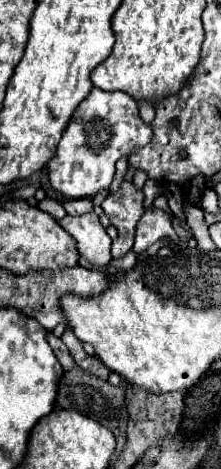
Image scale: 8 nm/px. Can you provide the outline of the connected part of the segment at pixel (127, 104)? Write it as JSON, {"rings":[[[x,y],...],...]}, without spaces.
{"rings":[[[94,87],[88,93],[88,97],[80,103],[80,107],[76,109],[74,121],[64,131],[64,135],[62,135],[62,139],[58,143],[58,151],[56,151],[54,159],[48,163],[50,185],[64,199],[92,199],[96,193],[110,187],[110,183],[112,183],[112,179],[116,175],[116,161],[120,157],[128,157],[132,151],[148,145],[150,141],[152,141],[152,127],[146,125],[140,119],[138,105],[130,95],[124,95],[120,91],[108,93],[108,91],[102,91],[102,89]]]}

